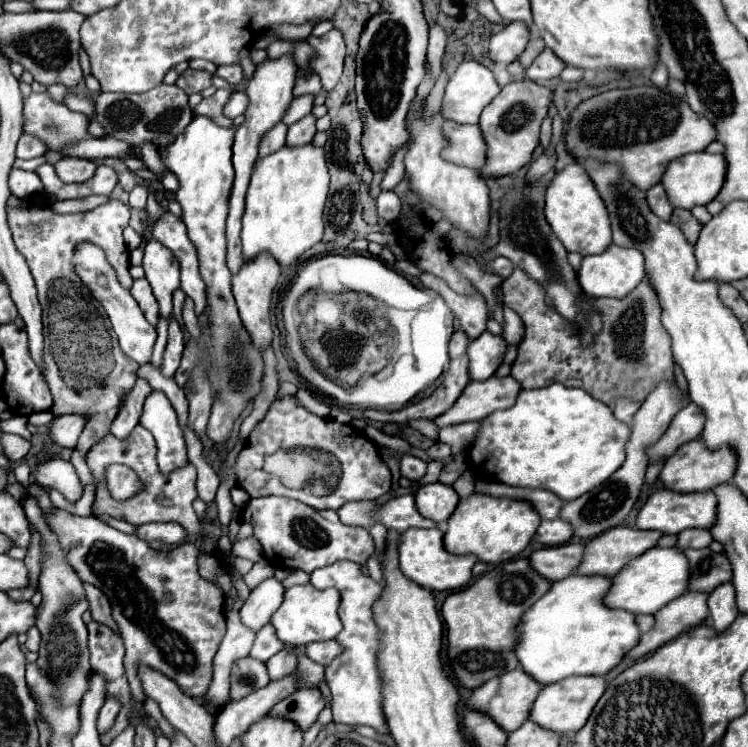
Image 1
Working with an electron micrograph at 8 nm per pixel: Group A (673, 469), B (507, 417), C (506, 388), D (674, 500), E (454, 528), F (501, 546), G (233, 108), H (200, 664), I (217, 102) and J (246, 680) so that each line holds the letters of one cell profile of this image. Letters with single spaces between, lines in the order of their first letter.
A
B
C
D
E F
G
H
I
J

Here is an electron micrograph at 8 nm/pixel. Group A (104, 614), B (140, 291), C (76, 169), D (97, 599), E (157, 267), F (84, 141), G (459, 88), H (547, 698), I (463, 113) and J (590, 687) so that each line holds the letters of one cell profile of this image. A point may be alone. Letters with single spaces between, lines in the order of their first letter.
A D
B
C
E
F
G I
H J

